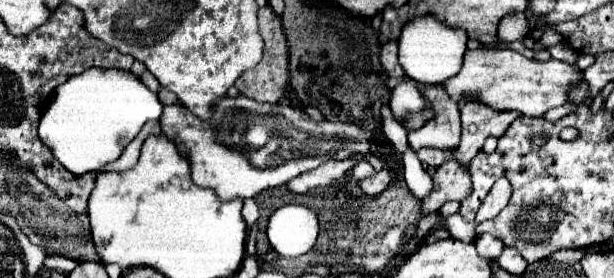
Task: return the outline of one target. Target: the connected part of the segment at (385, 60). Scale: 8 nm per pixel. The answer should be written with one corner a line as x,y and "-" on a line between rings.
390,41
390,43
382,45
380,63
382,63
388,77
398,77
398,79
404,77
404,71
402,71
402,67
398,63
398,43
396,41

